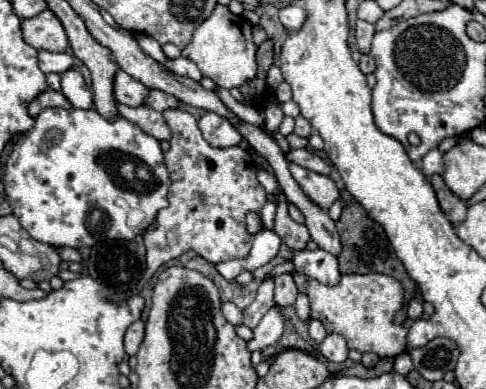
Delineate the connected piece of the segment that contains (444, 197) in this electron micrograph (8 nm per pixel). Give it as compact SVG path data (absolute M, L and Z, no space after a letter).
M433 175L433 177L431 177L431 185L433 185L435 193L437 193L439 205L441 205L443 213L447 215L447 219L449 219L453 225L459 225L459 223L465 219L465 213L467 213L465 201L461 201L457 195L451 193L451 189L445 185L445 181L443 181L441 175Z

